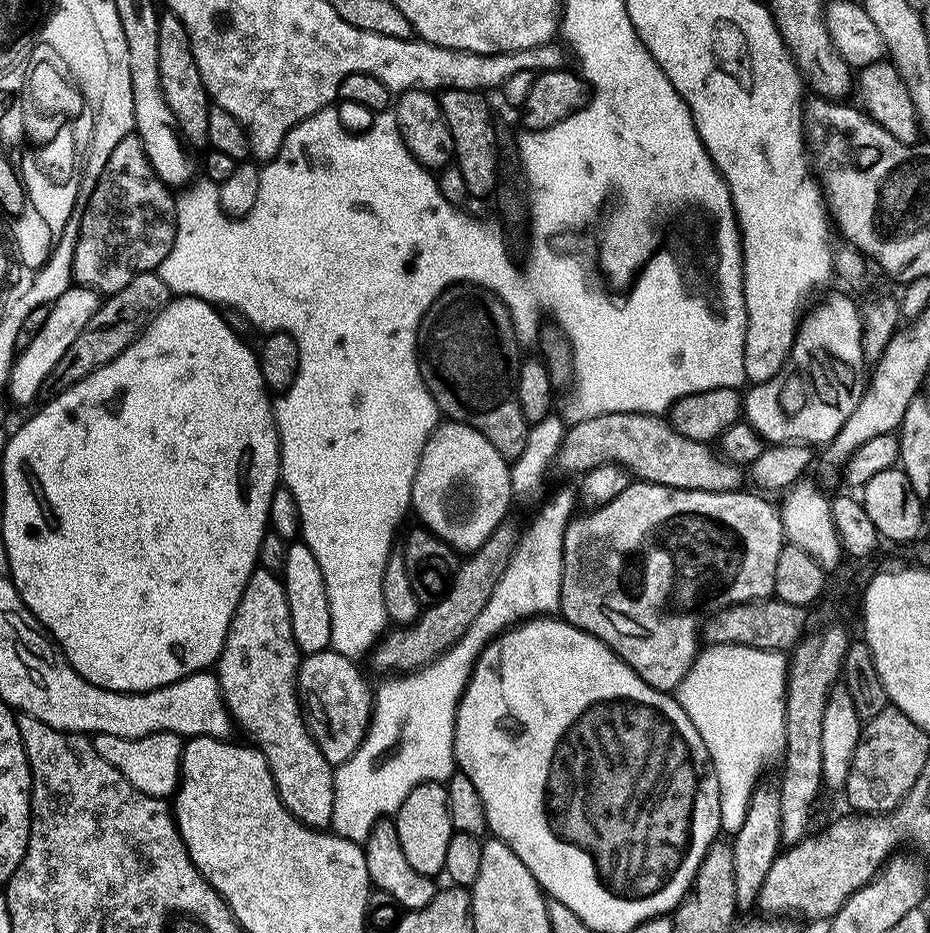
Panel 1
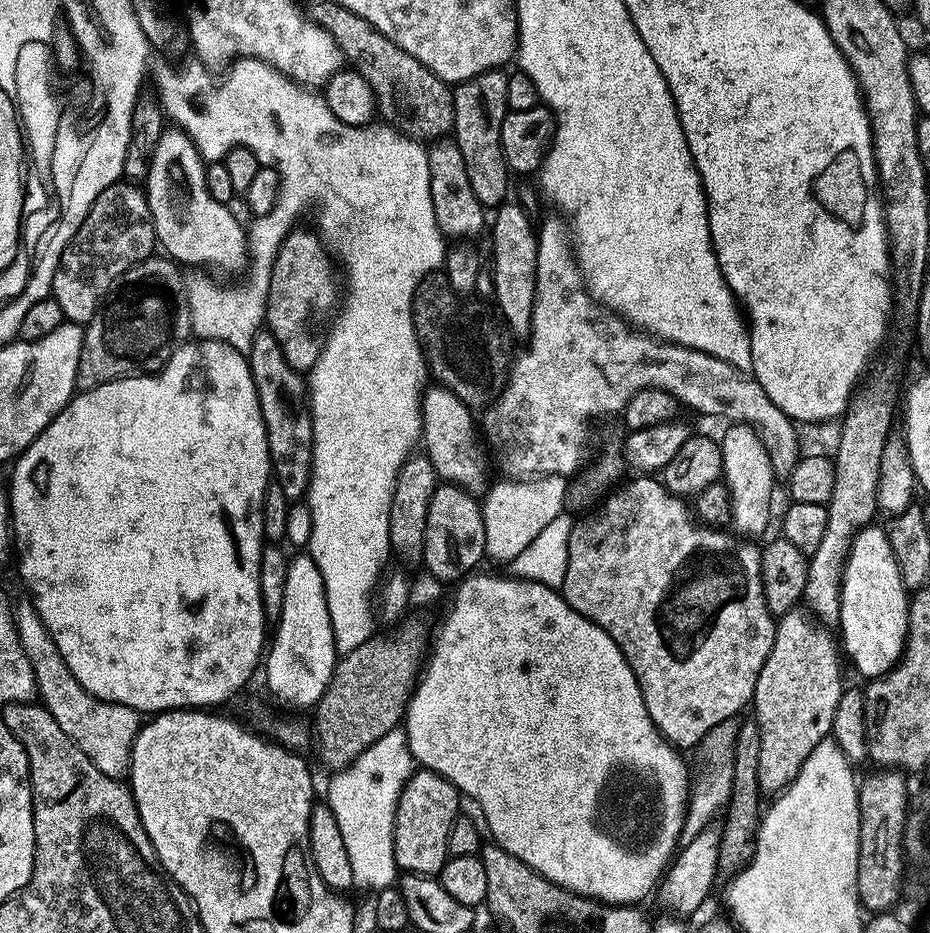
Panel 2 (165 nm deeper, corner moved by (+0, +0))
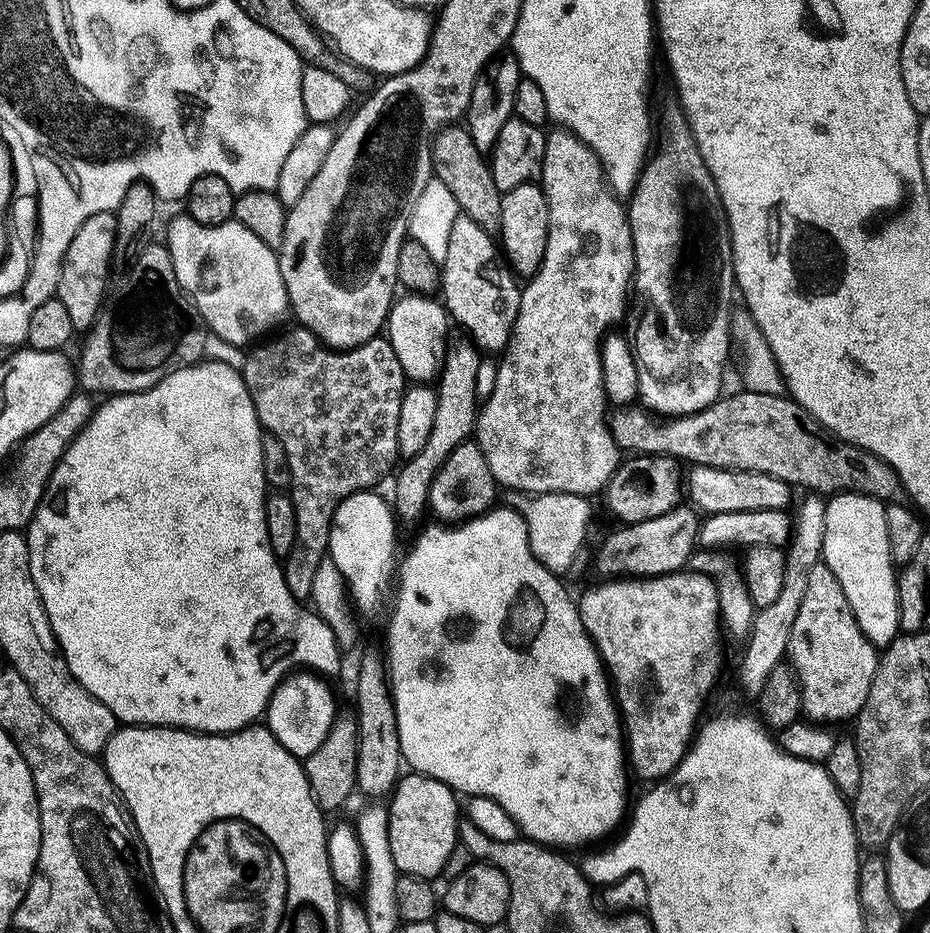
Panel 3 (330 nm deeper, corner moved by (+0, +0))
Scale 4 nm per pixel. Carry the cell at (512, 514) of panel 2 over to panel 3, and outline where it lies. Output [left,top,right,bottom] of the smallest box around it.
[521,494,592,576]

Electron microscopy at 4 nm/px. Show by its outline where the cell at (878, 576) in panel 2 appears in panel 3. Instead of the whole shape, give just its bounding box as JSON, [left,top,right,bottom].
[823,495,901,649]

